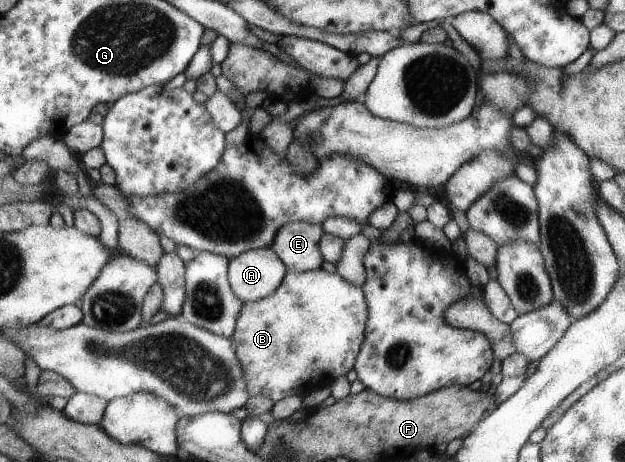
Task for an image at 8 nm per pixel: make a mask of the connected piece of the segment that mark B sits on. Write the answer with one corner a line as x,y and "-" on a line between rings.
322,268
287,271
282,284
270,296
243,302
235,320
235,330
230,336
243,368
248,397
262,394
275,403
290,395
302,397
312,389
319,388
322,382
336,376
336,370
345,376
355,364
355,356
359,353
366,332
366,321
367,303
362,287
348,284
338,273
327,273

